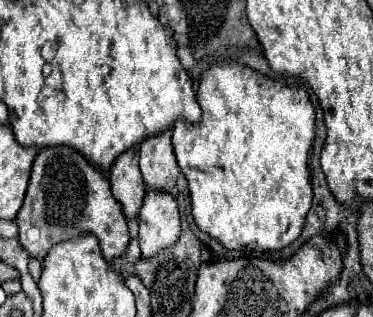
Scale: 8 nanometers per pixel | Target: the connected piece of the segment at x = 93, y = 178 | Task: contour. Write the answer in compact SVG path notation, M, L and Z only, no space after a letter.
M48 146L38 152L16 222L20 228L20 244L38 260L44 260L48 254L46 250L60 240L80 236L80 232L92 232L98 236L102 254L108 262L122 256L130 240L122 206L110 192L108 176L100 168L88 164L88 160L70 146Z

